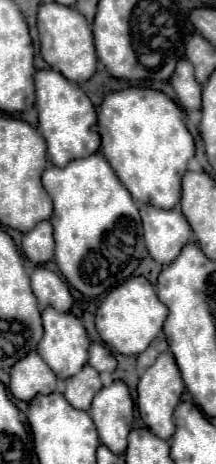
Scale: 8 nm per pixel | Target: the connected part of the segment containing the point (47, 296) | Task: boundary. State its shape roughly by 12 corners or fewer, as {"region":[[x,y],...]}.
{"region":[[36,267],[32,291],[40,309],[66,313],[72,307],[68,287],[54,271]]}

